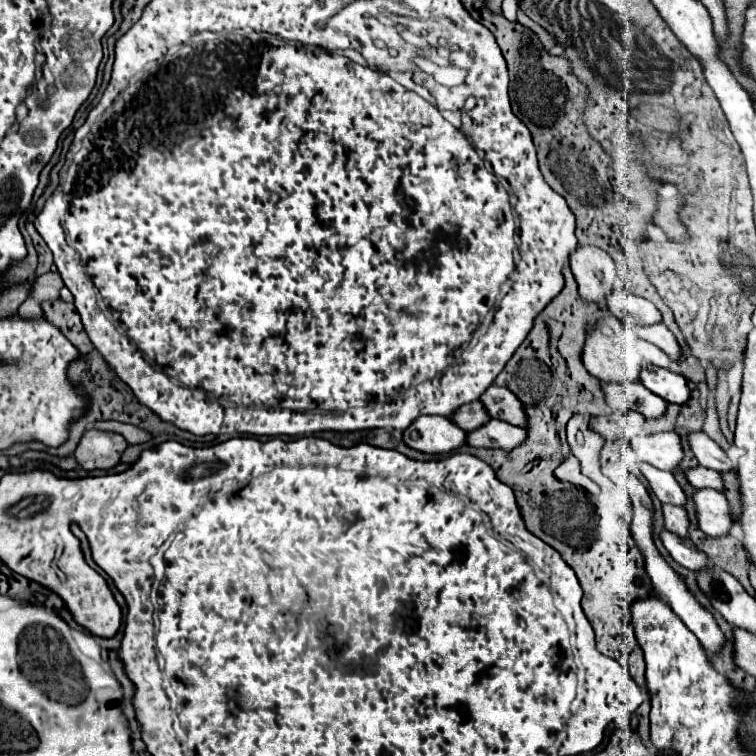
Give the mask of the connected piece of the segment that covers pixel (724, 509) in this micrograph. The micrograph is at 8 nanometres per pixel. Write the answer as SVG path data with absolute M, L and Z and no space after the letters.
M698 489L694 493L700 529L710 537L724 537L736 525L732 509L724 493L714 489Z

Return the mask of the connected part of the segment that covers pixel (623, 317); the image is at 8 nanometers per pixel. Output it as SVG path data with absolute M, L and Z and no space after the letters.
M624 287L616 289L608 297L608 309L626 325L648 327L648 325L656 325L662 321L660 311L650 301L628 293Z

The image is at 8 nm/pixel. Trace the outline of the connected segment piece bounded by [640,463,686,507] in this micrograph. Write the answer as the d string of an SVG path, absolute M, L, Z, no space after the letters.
M642 463L640 471L644 473L644 477L648 479L652 491L656 493L656 497L662 503L670 503L670 505L678 505L678 507L686 505L686 493L678 485L678 481L674 479L672 473L660 471L660 469L656 469L656 467L648 465L648 463Z

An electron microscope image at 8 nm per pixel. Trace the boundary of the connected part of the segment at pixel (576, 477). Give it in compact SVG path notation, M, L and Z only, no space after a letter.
M568 457L558 469L556 469L556 477L562 479L562 481L568 481L568 483L574 483L574 485L590 485L592 481L588 477L582 475L580 471L580 463L576 461L576 457Z

